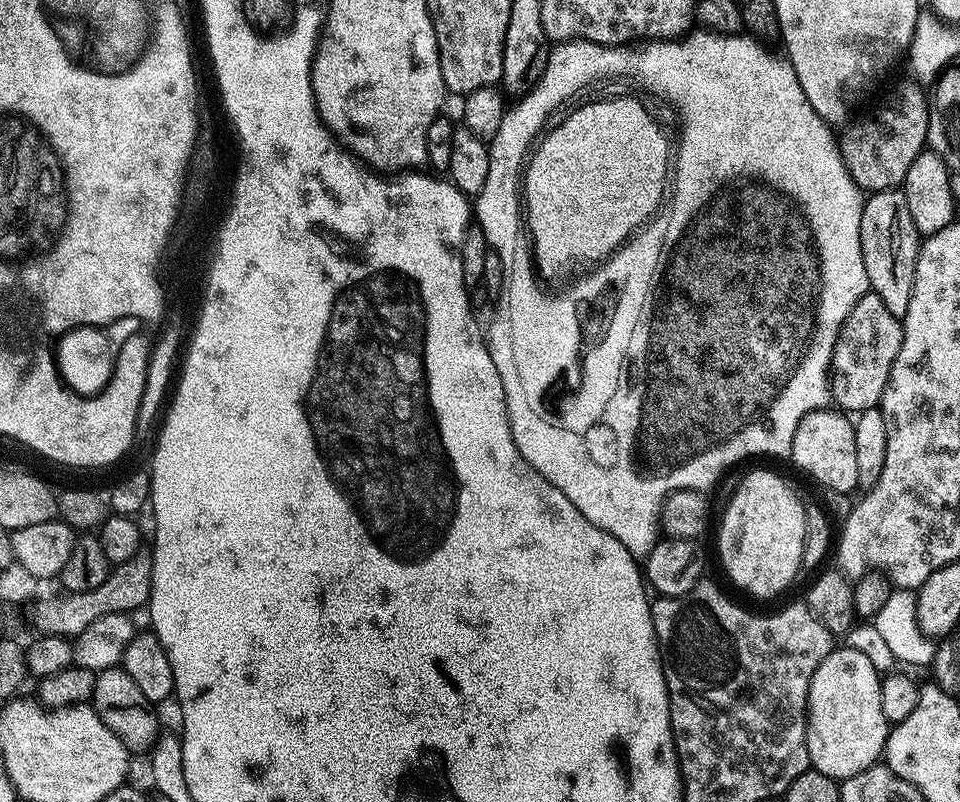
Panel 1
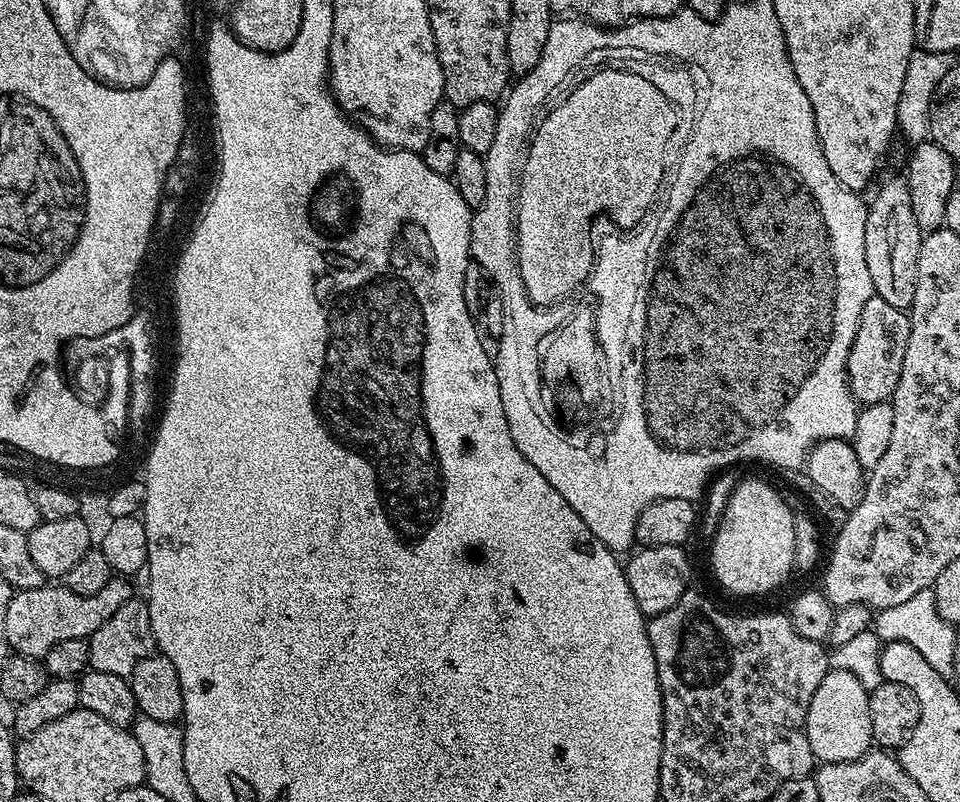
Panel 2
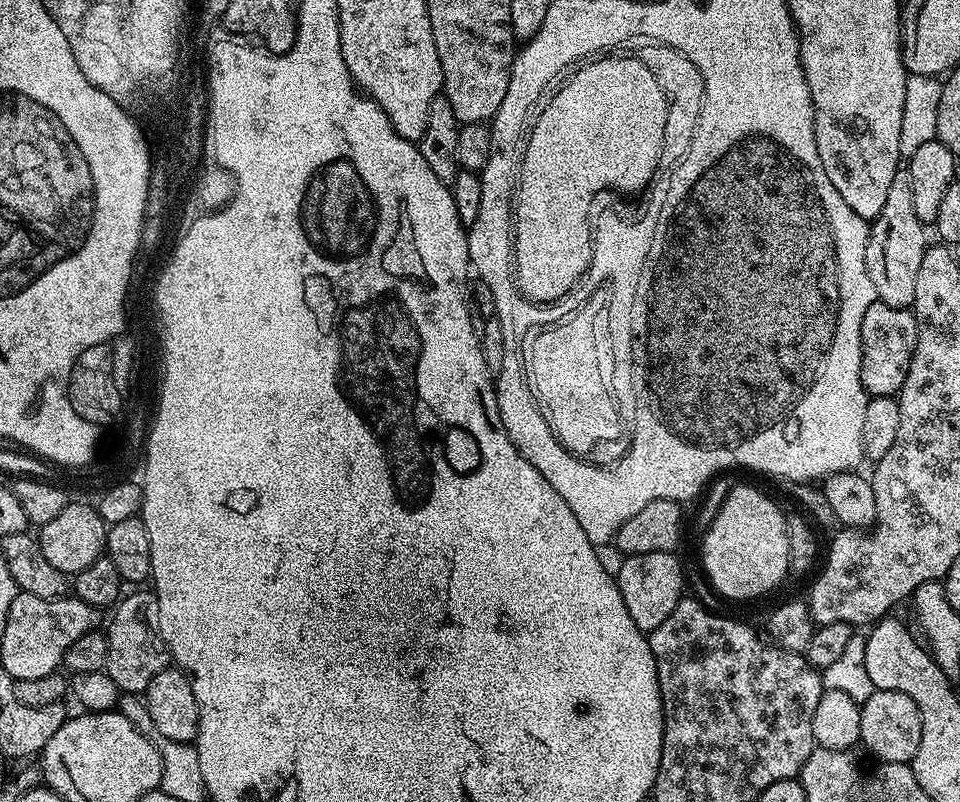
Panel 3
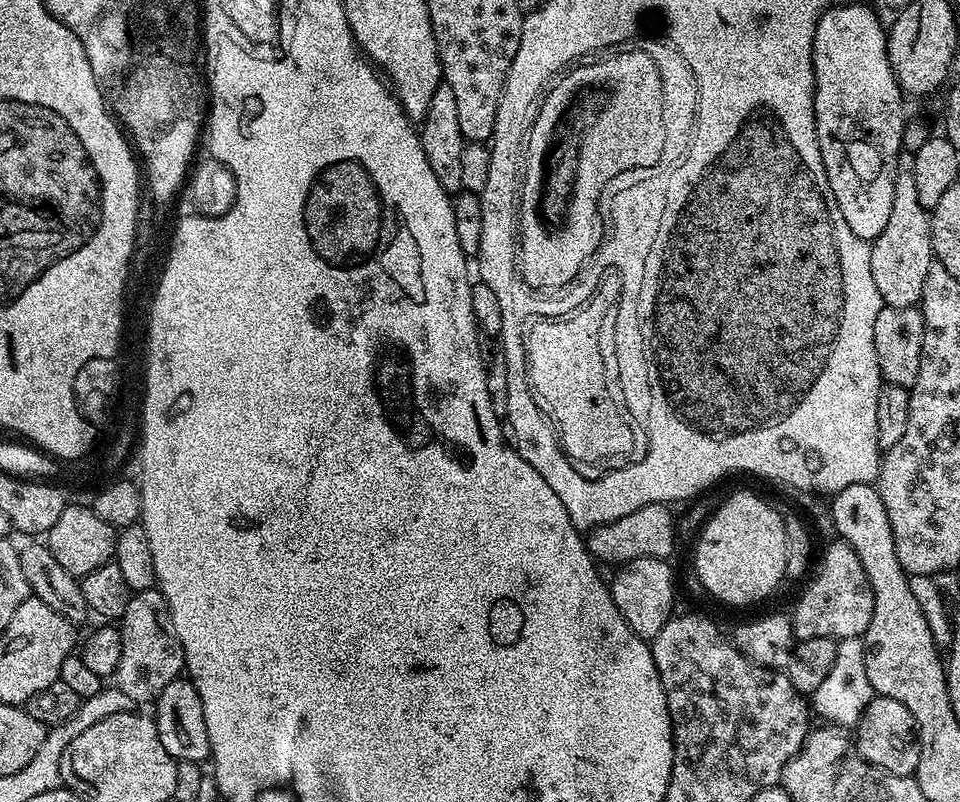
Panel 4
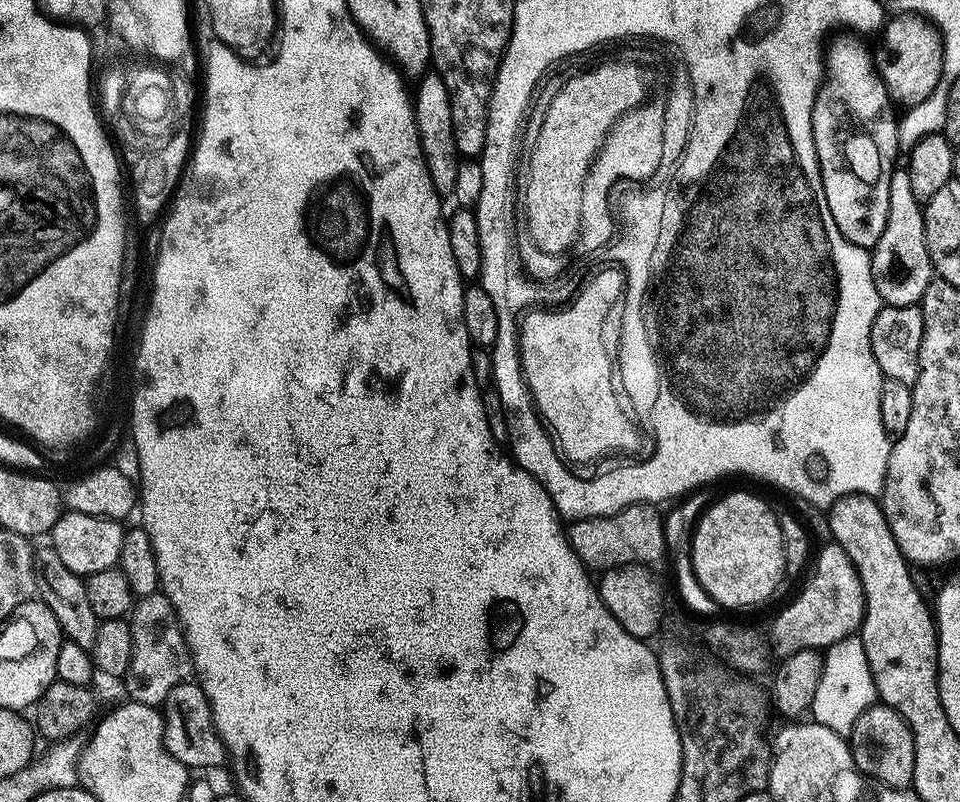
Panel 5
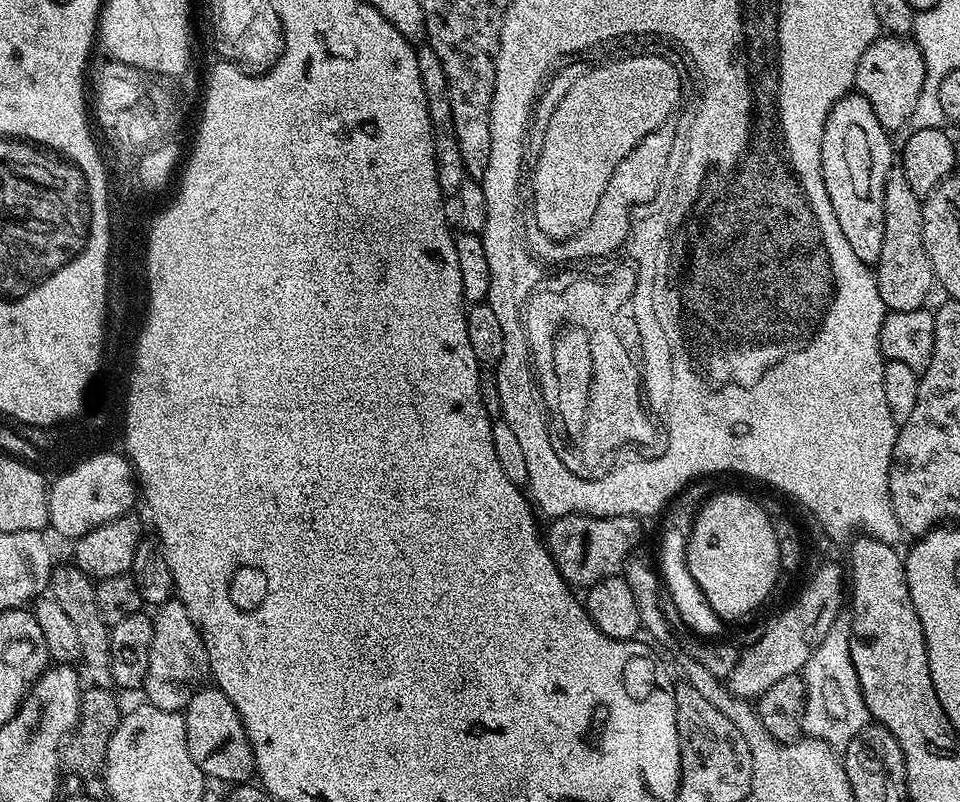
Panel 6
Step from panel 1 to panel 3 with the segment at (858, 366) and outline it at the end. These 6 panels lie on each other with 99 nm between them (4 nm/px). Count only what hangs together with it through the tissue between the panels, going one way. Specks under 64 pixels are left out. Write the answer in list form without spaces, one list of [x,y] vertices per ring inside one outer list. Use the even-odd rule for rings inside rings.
[[[875,303],[862,318],[862,386],[869,397],[896,396],[914,358],[918,325],[909,309]]]

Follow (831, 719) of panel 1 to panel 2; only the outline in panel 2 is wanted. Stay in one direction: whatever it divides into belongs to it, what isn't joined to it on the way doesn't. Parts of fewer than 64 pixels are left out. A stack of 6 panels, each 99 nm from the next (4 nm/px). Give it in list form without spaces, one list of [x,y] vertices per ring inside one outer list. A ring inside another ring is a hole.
[[[832,668],[826,678],[822,678],[818,690],[814,690],[804,723],[810,750],[820,764],[857,760],[873,747],[868,694],[869,689],[864,688],[862,682],[846,670]]]

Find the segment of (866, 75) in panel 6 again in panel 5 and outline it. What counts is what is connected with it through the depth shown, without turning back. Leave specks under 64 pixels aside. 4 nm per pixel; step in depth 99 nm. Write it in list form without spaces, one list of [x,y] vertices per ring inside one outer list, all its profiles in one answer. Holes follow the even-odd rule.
[[[893,15],[891,19],[883,25],[884,37],[880,40],[880,45],[874,48],[874,65],[883,82],[884,88],[888,92],[888,99],[893,105],[904,104],[905,109],[918,106],[923,99],[929,98],[931,91],[940,82],[940,71],[943,68],[943,46],[938,32],[918,15]]]

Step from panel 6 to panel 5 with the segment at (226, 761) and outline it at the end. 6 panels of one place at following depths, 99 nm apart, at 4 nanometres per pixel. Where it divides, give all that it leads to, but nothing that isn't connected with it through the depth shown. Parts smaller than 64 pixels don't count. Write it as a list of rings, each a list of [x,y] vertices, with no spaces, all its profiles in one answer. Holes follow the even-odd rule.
[[[185,682],[176,686],[164,699],[162,715],[164,744],[168,752],[174,754],[174,758],[178,758],[178,762],[182,762],[189,770],[216,768],[223,760],[225,763],[229,759],[230,752],[216,728],[211,702],[199,683]]]

